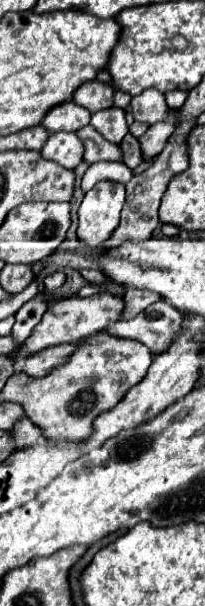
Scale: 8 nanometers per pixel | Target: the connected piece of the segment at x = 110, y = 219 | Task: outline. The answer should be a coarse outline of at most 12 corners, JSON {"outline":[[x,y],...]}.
{"outline":[[99,182],[79,208],[77,238],[103,244],[119,226],[125,186]]}

